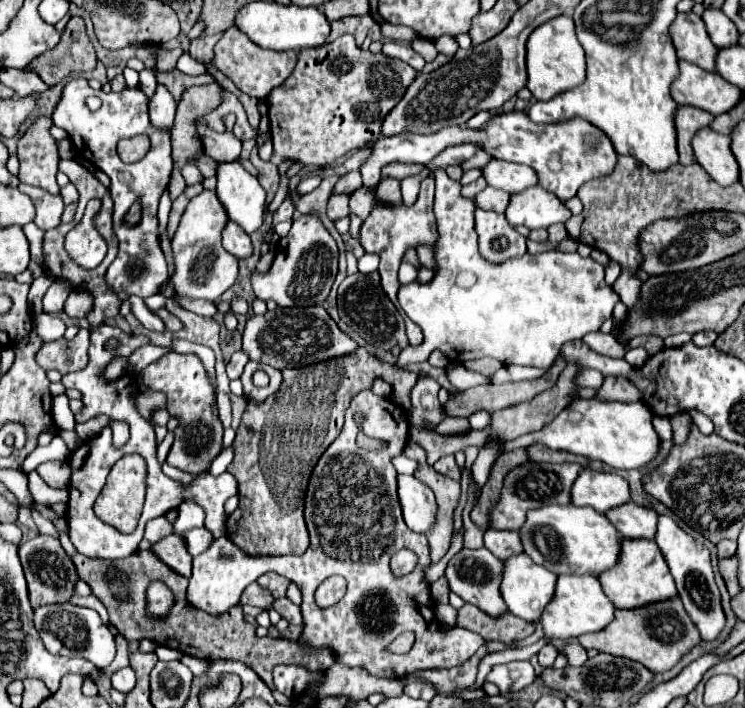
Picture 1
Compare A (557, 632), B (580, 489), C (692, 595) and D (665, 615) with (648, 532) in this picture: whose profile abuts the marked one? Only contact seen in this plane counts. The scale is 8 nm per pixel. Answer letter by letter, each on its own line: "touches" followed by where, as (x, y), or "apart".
A: apart
B: touches (618, 506)
C: touches (657, 527)
D: apart

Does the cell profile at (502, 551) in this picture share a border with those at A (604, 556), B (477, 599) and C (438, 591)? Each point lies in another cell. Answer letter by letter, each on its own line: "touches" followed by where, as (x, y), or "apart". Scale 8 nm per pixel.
A: touches (521, 541)
B: touches (493, 554)
C: apart

